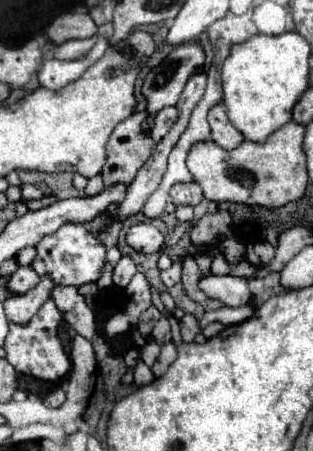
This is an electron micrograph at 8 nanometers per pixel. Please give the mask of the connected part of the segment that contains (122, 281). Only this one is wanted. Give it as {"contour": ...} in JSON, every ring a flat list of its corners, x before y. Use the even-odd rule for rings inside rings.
{"contour":[[125,255,125,257,121,257,121,259,117,261,117,265,115,265,115,269,113,269,113,283,115,283,117,287,125,289,135,273,137,273,137,269,135,269,133,259]]}

